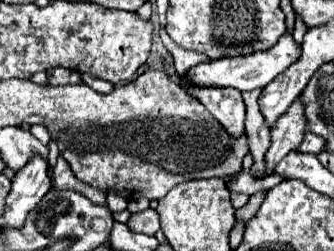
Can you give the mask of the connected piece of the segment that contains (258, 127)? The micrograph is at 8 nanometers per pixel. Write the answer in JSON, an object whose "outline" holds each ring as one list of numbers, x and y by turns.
{"outline":[[251,90,251,92,243,92,243,100,247,106,247,118,245,118,245,132,249,138,249,148,251,148,251,156,255,158,255,164,251,168,251,176,257,172,263,172,265,162,265,150,269,144,269,126,263,122,263,114,259,110,259,94,261,90]]}

